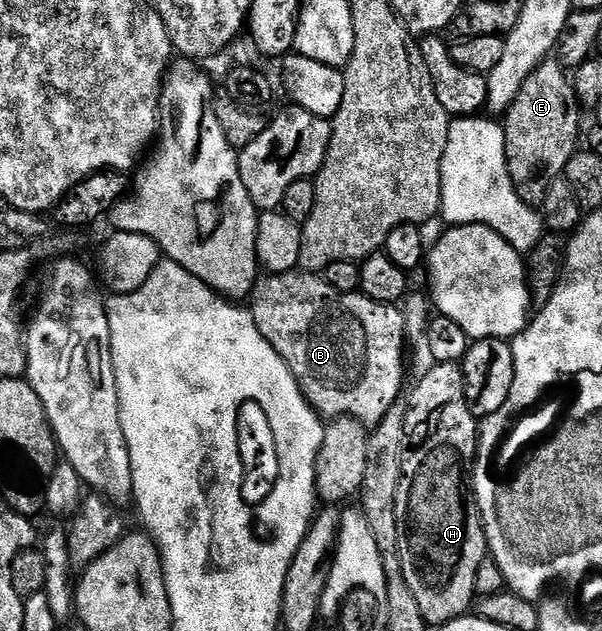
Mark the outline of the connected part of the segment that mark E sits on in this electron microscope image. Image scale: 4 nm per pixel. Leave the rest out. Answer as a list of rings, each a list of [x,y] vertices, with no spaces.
[[[556,60],[543,61],[522,83],[502,124],[506,139],[506,165],[514,187],[522,184],[522,192],[530,192],[530,196],[534,196],[534,192],[548,192],[550,183],[565,173],[570,157],[576,151],[574,139],[578,132],[568,128],[568,108],[575,100],[573,83]]]

